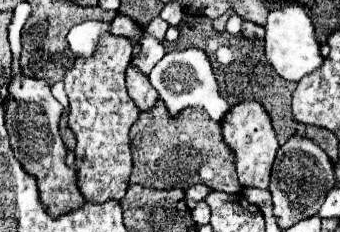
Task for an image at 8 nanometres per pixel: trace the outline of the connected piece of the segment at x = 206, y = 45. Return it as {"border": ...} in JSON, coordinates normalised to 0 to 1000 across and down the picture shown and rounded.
{"border":[[[582,73],[571,116],[553,116],[547,99],[535,99],[524,116],[524,134],[529,134],[529,159],[506,203],[512,211],[582,203],[612,237],[629,323],[641,341],[647,409],[671,435],[676,461],[712,444],[718,427],[759,435],[782,470],[782,487],[794,496],[824,625],[835,625],[876,565],[876,530],[865,522],[859,470],[853,470],[853,418],[871,384],[871,358],[841,358],[829,332],[806,323],[806,297],[782,263],[782,237],[771,220],[776,194],[765,168],[724,168],[712,142],[706,151],[676,151],[665,134],[641,142],[624,116],[624,82],[612,82],[612,73]]]}

